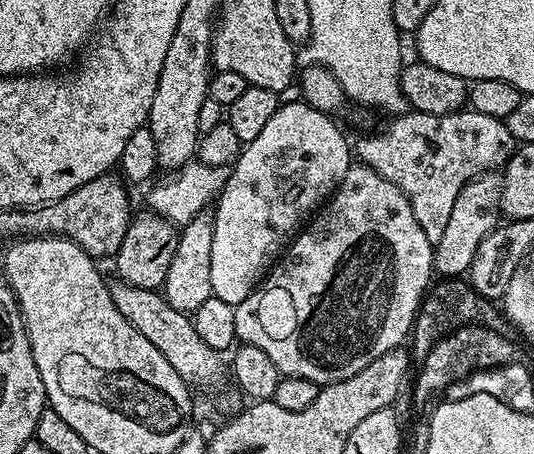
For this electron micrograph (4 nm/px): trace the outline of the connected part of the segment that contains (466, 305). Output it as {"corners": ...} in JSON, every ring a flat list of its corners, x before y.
{"corners":[[438,279,426,290,418,314,414,317,414,328,408,338,408,352,415,362,421,363,433,345,442,337,456,332,458,328,479,325,500,336,513,338,516,330,505,312,491,298,480,295,466,279]]}

